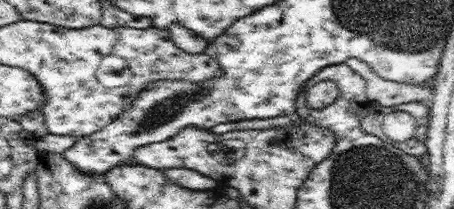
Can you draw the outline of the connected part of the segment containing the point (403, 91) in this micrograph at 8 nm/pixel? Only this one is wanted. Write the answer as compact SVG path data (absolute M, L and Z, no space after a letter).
M348 59L346 65L366 83L366 97L370 103L376 103L384 109L402 105L402 103L410 103L410 101L424 101L432 97L432 83L424 83L420 87L414 85L406 85L406 83L392 83L392 81L384 81L378 75L374 75L374 69L370 69L364 61L358 59Z

